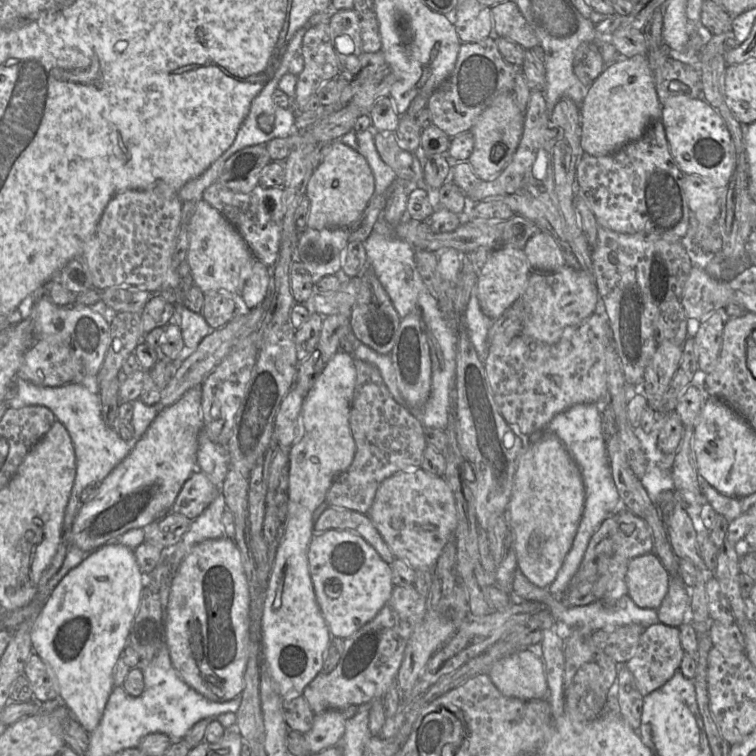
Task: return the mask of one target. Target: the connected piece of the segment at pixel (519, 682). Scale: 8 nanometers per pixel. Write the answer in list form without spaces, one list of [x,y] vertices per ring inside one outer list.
[[[523,649],[500,659],[490,668],[489,677],[507,697],[543,700],[549,694],[544,664],[535,649]]]

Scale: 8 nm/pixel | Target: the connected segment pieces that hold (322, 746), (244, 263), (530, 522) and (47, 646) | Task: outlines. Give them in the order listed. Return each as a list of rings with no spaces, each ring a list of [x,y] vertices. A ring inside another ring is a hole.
[[[340,710],[315,713],[312,728],[304,733],[310,754],[333,747],[345,732],[346,720]]]
[[[201,199],[196,203],[190,219],[188,237],[186,260],[194,284],[205,294],[209,291],[228,291],[241,296],[244,283],[256,259],[238,230],[217,209]]]
[[[545,429],[543,435],[519,458],[506,519],[514,534],[517,569],[535,586],[547,588],[556,579],[574,541],[584,511],[585,490],[580,469],[563,443]]]
[[[117,542],[108,543],[93,551],[64,576],[34,618],[31,631],[33,651],[57,679],[60,702],[88,732],[100,723],[113,690],[115,666],[129,642],[130,629],[140,605],[143,588],[144,575],[136,561],[134,549]]]

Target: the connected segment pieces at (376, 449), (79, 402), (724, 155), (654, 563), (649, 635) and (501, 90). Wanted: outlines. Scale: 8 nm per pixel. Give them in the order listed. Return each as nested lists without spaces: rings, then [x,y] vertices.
[[[354,358],[356,385],[350,410],[349,424],[356,444],[351,465],[332,483],[326,502],[332,507],[344,507],[367,514],[381,482],[399,471],[420,468],[427,447],[425,427],[390,394],[379,369]]]
[[[17,377],[11,381],[11,387],[7,394],[7,406],[9,408],[23,408],[31,405],[45,406],[53,412],[56,420],[65,426],[71,437],[76,457],[76,475],[65,509],[63,523],[65,539],[69,542],[74,519],[82,505],[80,497],[83,489],[93,482],[104,480],[133,450],[160,412],[156,406],[146,405],[139,399],[130,403],[133,405],[131,422],[134,427],[134,435],[130,440],[125,441],[104,421],[99,392],[92,390],[88,384],[70,383],[60,387],[43,387],[36,386]]]
[[[675,97],[661,105],[661,121],[680,170],[701,176],[716,189],[724,189],[734,169],[735,149],[721,115],[703,97]]]
[[[653,552],[636,557],[628,564],[625,576],[627,595],[641,608],[657,610],[668,592],[671,574]]]
[[[662,623],[653,624],[642,633],[633,656],[625,663],[633,674],[637,688],[642,696],[663,686],[679,671],[685,651],[683,650],[678,627]]]
[[[494,36],[475,43],[461,43],[452,73],[428,96],[427,108],[432,123],[450,138],[470,131],[478,116],[496,97],[512,93],[519,69],[521,67],[504,60]]]

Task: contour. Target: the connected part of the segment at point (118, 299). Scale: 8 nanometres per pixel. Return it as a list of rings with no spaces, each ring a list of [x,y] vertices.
[[[128,284],[109,287],[100,292],[102,301],[115,312],[141,313],[154,293]]]

